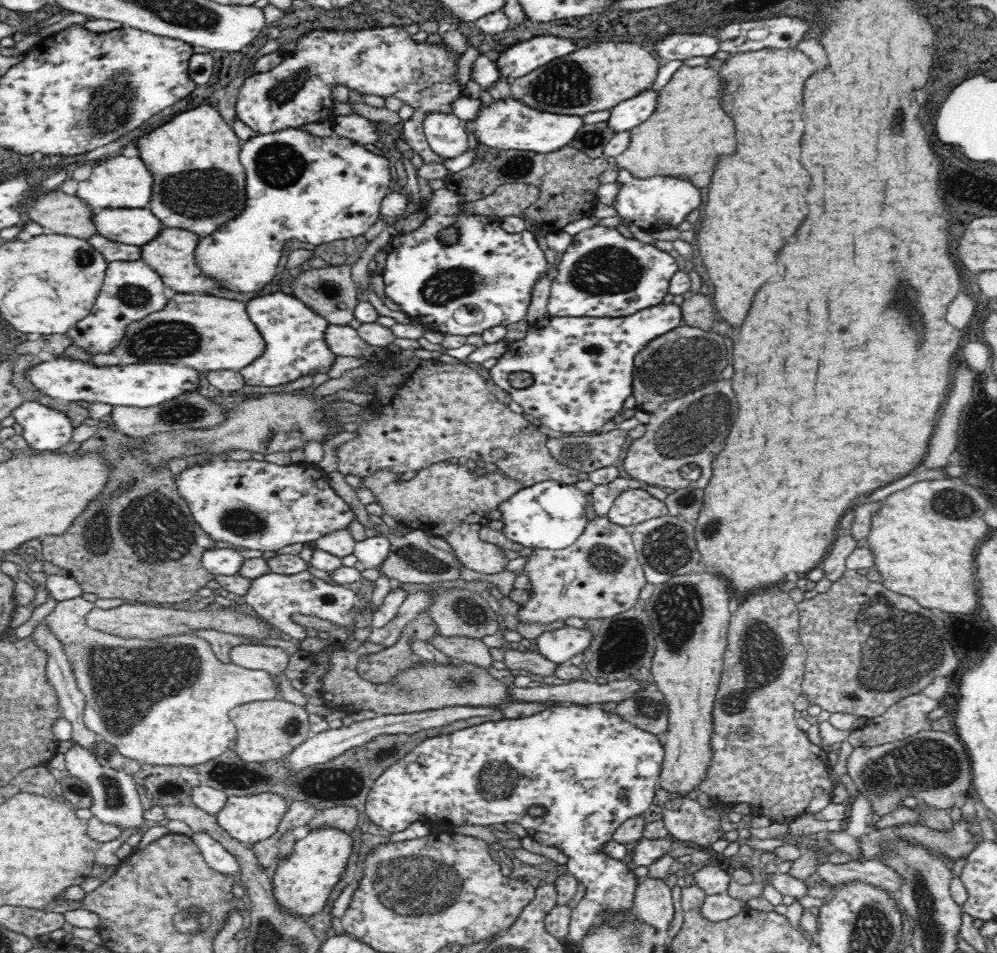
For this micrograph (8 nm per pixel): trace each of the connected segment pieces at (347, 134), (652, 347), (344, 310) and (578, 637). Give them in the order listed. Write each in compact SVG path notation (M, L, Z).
M351 113L331 119L334 135L354 140L360 145L372 144L379 141L377 123L364 116Z
M680 325L654 338L634 357L633 396L636 408L654 412L659 404L684 396L722 378L722 370L732 364L726 340L714 340L720 334L698 327Z
M348 263L329 265L326 268L310 268L296 278L288 279L285 291L299 298L308 308L316 314L323 316L329 324L346 326L354 320L354 311L358 302L358 289L352 281L351 266Z
M566 626L545 632L534 640L538 653L556 665L567 664L577 654L584 653L592 644L592 632L588 628L579 630Z

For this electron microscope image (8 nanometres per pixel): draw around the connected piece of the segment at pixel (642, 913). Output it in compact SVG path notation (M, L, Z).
M646 876L636 887L633 914L644 923L656 927L656 931L666 931L674 918L672 904L672 892L666 882Z

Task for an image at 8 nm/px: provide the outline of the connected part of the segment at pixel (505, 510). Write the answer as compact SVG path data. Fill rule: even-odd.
M550 480L520 489L513 497L498 505L502 512L504 528L501 530L506 538L518 542L526 548L563 549L574 544L584 532L586 518L586 497L573 484Z

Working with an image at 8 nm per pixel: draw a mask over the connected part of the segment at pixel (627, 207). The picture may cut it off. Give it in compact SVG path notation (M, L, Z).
M619 170L617 182L622 186L614 198L614 209L624 222L632 223L644 231L676 230L676 226L686 221L686 216L702 204L702 192L686 180L664 175L638 179L626 170Z

